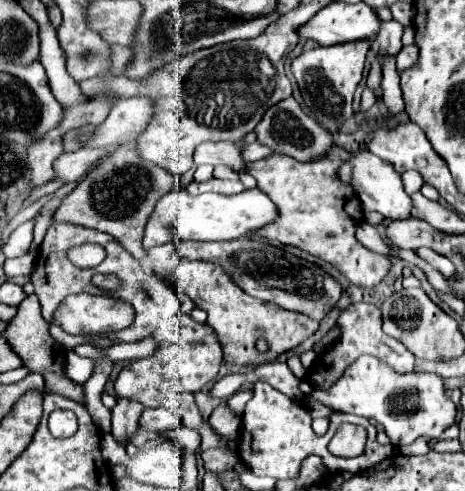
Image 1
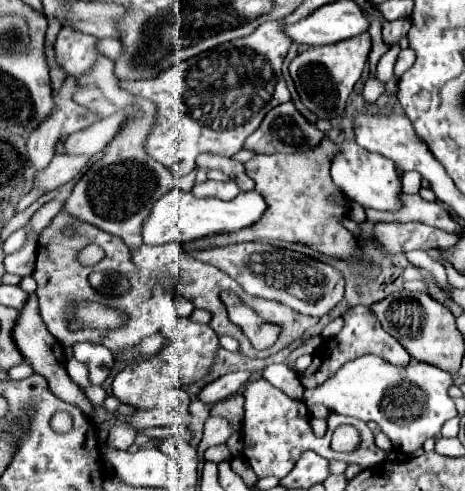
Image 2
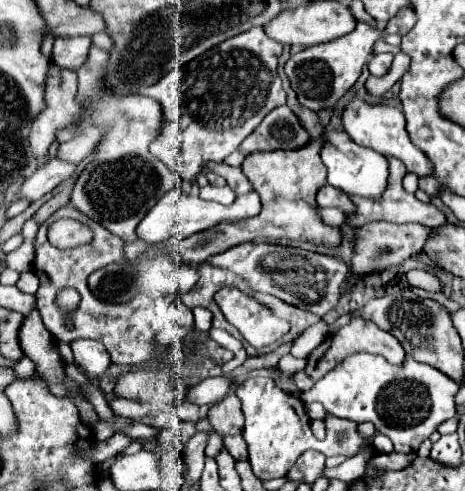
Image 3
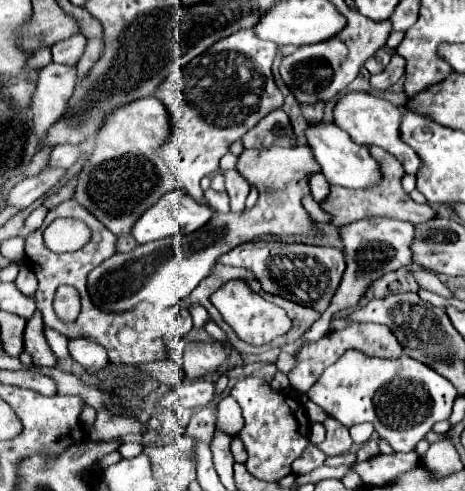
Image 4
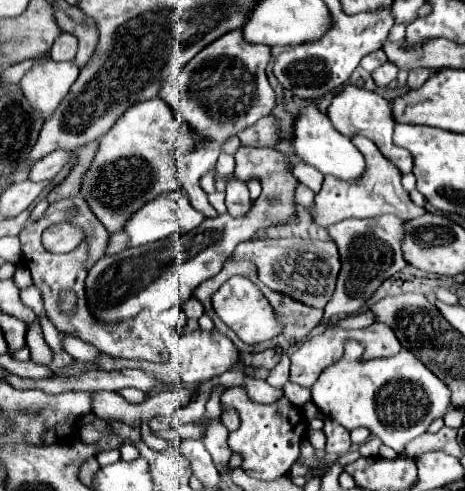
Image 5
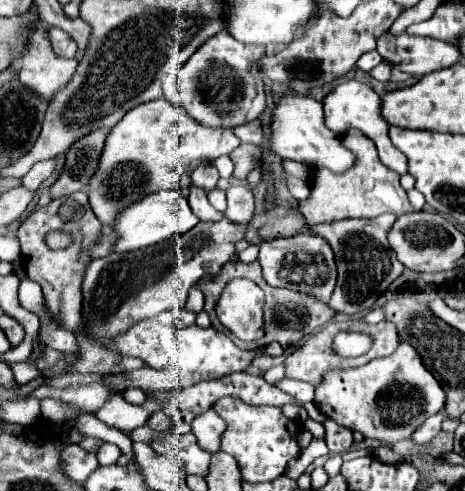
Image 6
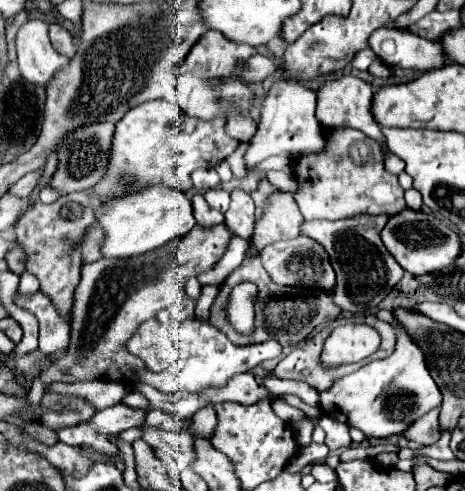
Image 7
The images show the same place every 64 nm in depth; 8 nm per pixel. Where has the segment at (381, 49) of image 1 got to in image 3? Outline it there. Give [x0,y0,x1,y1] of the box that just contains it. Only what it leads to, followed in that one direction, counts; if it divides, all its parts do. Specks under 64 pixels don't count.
[386,4,416,36]

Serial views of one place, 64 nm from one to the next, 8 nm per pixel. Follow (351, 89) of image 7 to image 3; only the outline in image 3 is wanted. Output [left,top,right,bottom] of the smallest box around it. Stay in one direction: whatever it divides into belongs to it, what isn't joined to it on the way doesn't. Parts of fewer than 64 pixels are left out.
[342,98,432,176]

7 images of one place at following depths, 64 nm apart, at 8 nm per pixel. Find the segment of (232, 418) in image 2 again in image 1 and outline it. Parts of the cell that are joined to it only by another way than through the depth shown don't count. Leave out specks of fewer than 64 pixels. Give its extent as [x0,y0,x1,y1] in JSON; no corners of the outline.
[224,390,250,414]

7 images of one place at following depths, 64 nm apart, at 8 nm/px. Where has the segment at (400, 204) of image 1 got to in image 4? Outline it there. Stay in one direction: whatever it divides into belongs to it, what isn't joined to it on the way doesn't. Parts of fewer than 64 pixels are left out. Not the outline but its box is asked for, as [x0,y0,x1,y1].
[304,120,380,188]

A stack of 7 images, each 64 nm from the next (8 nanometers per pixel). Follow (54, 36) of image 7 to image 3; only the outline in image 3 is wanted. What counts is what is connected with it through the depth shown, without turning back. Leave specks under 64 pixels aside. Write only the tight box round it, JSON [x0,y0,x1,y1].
[52,36,92,70]

